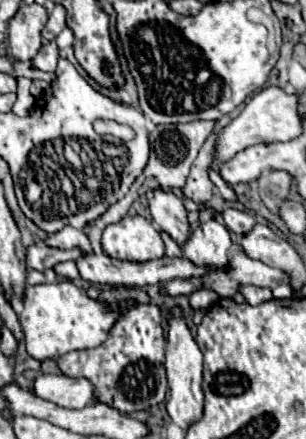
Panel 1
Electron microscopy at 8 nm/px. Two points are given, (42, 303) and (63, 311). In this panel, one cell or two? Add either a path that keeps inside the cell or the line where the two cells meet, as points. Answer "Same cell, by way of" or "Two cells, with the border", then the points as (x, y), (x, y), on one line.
Same cell, by way of (54, 303)

